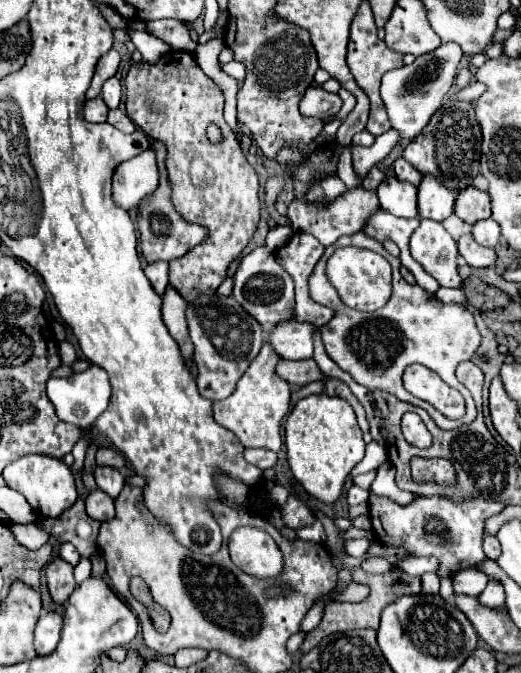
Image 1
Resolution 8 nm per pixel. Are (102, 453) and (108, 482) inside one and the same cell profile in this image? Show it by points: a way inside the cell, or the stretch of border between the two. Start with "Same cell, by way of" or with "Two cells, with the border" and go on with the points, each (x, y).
Two cells, with the border (96, 465), (110, 466), (113, 468), (118, 468), (120, 471), (123, 471)

